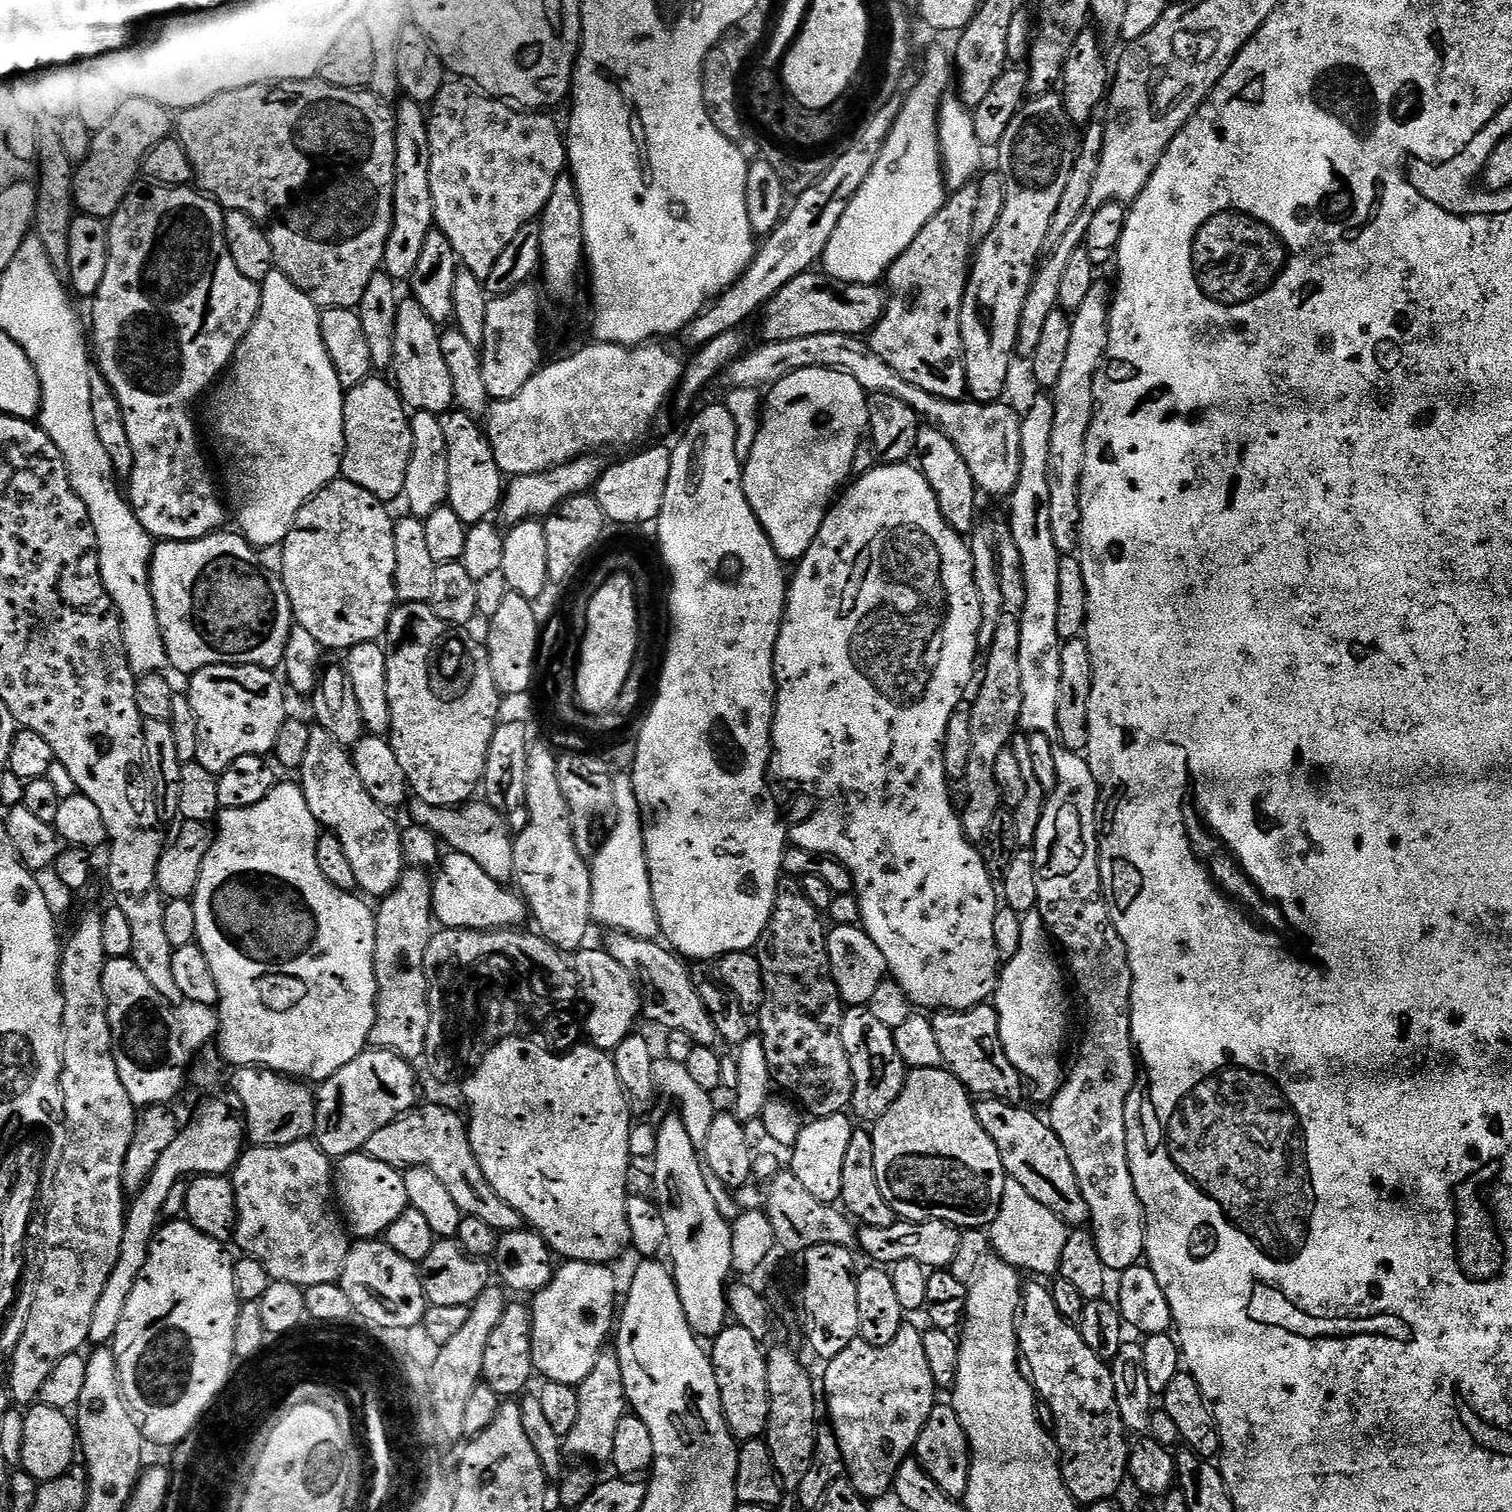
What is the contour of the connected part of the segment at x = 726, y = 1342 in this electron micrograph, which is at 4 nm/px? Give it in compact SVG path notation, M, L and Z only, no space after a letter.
M726 1326L710 1344L710 1355L714 1374L720 1381L720 1401L724 1415L728 1417L728 1429L734 1433L737 1441L757 1439L768 1431L768 1407L770 1406L770 1394L768 1393L768 1358L761 1341L756 1340L750 1330L739 1326Z

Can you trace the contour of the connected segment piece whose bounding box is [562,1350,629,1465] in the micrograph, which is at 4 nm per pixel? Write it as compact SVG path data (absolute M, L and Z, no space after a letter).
M605 1350L600 1353L598 1362L594 1362L594 1370L586 1374L586 1378L576 1388L576 1393L578 1422L574 1422L574 1430L563 1437L562 1447L569 1457L577 1456L577 1461L597 1460L598 1463L607 1465L614 1454L614 1434L618 1434L618 1422L622 1422L629 1407L622 1386L622 1362L618 1362L616 1351Z

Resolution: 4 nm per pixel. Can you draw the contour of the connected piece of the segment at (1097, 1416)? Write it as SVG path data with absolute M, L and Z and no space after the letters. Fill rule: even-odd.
M1036 1282L1036 1283L1040 1283L1040 1284L1025 1283L1022 1288L1022 1311L1018 1317L1018 1339L1020 1341L1020 1355L1022 1357L1023 1363L1026 1365L1027 1375L1030 1377L1032 1381L1032 1386L1036 1390L1037 1397L1039 1397L1039 1399L1043 1401L1043 1403L1045 1400L1045 1402L1048 1403L1049 1410L1052 1411L1052 1420L1054 1423L1056 1423L1056 1428L1054 1427L1054 1439L1056 1442L1056 1447L1059 1448L1060 1450L1060 1473L1062 1474L1062 1478L1064 1479L1064 1485L1068 1487L1068 1492L1070 1493L1071 1496L1074 1497L1074 1499L1076 1499L1076 1503L1081 1506L1087 1506L1093 1504L1094 1502L1098 1502L1099 1500L1113 1499L1113 1497L1117 1495L1115 1492L1118 1491L1119 1488L1123 1486L1124 1480L1126 1484L1126 1477L1128 1476L1128 1454L1130 1451L1130 1433L1128 1429L1125 1428L1124 1423L1122 1422L1122 1414L1118 1410L1118 1398L1116 1397L1116 1390L1114 1388L1114 1378L1112 1377L1112 1369L1105 1362L1105 1360L1103 1360L1102 1358L1098 1358L1098 1354L1094 1354L1094 1350L1090 1350L1090 1346L1086 1346L1086 1342L1082 1338L1082 1334L1080 1333L1079 1327L1077 1327L1077 1325L1073 1323L1073 1321L1071 1324L1071 1322L1068 1321L1066 1317L1060 1316L1060 1308L1058 1305L1056 1305L1056 1300L1054 1297L1052 1297L1051 1290L1048 1289L1046 1285L1044 1285L1047 1283L1044 1282Z

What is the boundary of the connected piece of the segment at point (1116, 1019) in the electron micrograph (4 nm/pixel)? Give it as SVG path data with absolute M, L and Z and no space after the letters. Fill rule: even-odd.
M1067 750L1057 751L1056 768L1058 782L1051 789L1050 795L1047 797L1044 813L1042 814L1042 822L1038 826L1034 841L1038 898L1040 899L1038 911L1044 917L1044 926L1050 933L1051 939L1057 945L1060 943L1068 951L1068 960L1072 963L1072 972L1076 975L1076 984L1080 987L1081 994L1084 995L1085 1006L1088 1007L1088 1033L1084 1036L1084 1045L1080 1048L1080 1057L1077 1058L1076 1065L1070 1068L1066 1079L1061 1083L1059 1090L1056 1091L1055 1096L1052 1097L1050 1103L1047 1105L1047 1108L1049 1108L1048 1113L1046 1113L1046 1119L1052 1125L1054 1134L1058 1134L1062 1146L1066 1146L1066 1154L1070 1158L1076 1177L1082 1186L1082 1192L1089 1208L1090 1231L1096 1238L1098 1254L1102 1254L1102 1262L1107 1266L1109 1273L1119 1274L1141 1263L1142 1257L1144 1256L1144 1207L1136 1193L1134 1178L1130 1174L1128 1151L1126 1150L1126 1102L1130 1098L1132 1088L1136 1085L1138 1079L1138 1053L1135 1044L1132 1042L1132 967L1128 961L1128 948L1124 945L1124 939L1120 937L1116 929L1114 916L1110 911L1109 901L1106 899L1105 889L1104 892L1100 889L1100 876L1102 877L1102 869L1100 866L1101 833L1098 831L1098 824L1096 828L1096 803L1101 803L1102 800L1101 785L1092 773L1092 767L1089 766L1087 759L1081 753Z

